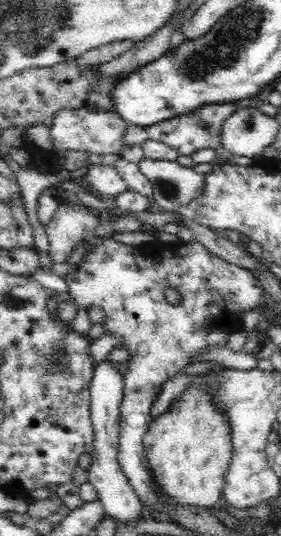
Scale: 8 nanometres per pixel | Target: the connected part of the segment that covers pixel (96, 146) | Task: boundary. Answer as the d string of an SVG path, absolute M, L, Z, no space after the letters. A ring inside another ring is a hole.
M85 107L81 109L65 108L55 112L49 135L51 136L51 151L45 151L37 147L33 142L23 144L29 154L34 155L35 163L33 170L39 170L43 174L59 174L59 169L55 165L61 165L58 161L57 153L61 151L84 151L91 154L107 155L113 154L119 157L123 146L121 144L122 136L127 131L128 123L123 121L114 111L111 112L92 112Z

